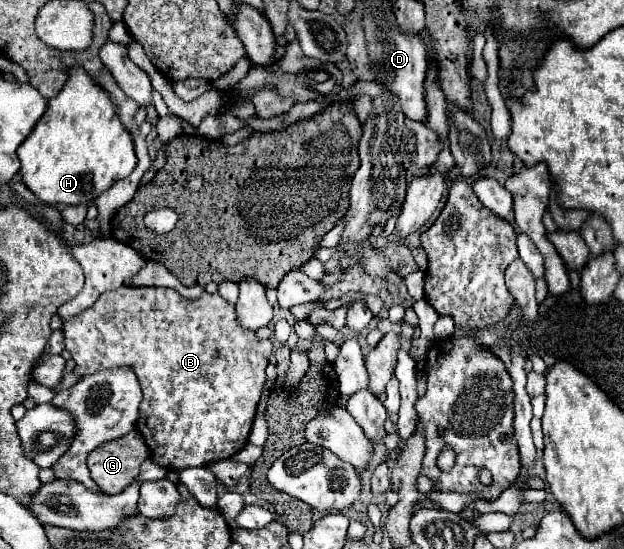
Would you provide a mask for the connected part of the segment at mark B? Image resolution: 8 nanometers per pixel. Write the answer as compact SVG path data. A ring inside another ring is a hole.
M122 286L104 292L92 308L66 320L62 330L66 334L66 350L76 362L74 372L78 376L116 366L134 368L144 394L136 428L156 464L168 470L206 466L226 460L246 446L274 344L270 340L258 342L254 332L240 328L234 306L220 298L220 294L204 292L200 300L186 300L170 288Z

